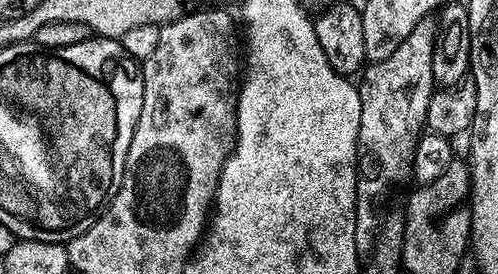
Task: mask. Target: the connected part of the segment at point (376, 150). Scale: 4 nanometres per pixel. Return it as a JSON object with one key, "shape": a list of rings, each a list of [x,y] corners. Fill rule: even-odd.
{"shape":[[[434,16],[421,19],[393,55],[368,64],[362,70],[363,82],[357,85],[361,99],[361,127],[355,179],[355,242],[361,255],[370,254],[375,246],[381,228],[379,212],[387,192],[398,181],[411,177],[415,148],[425,132],[429,99],[437,88],[433,79],[436,32]]]}

